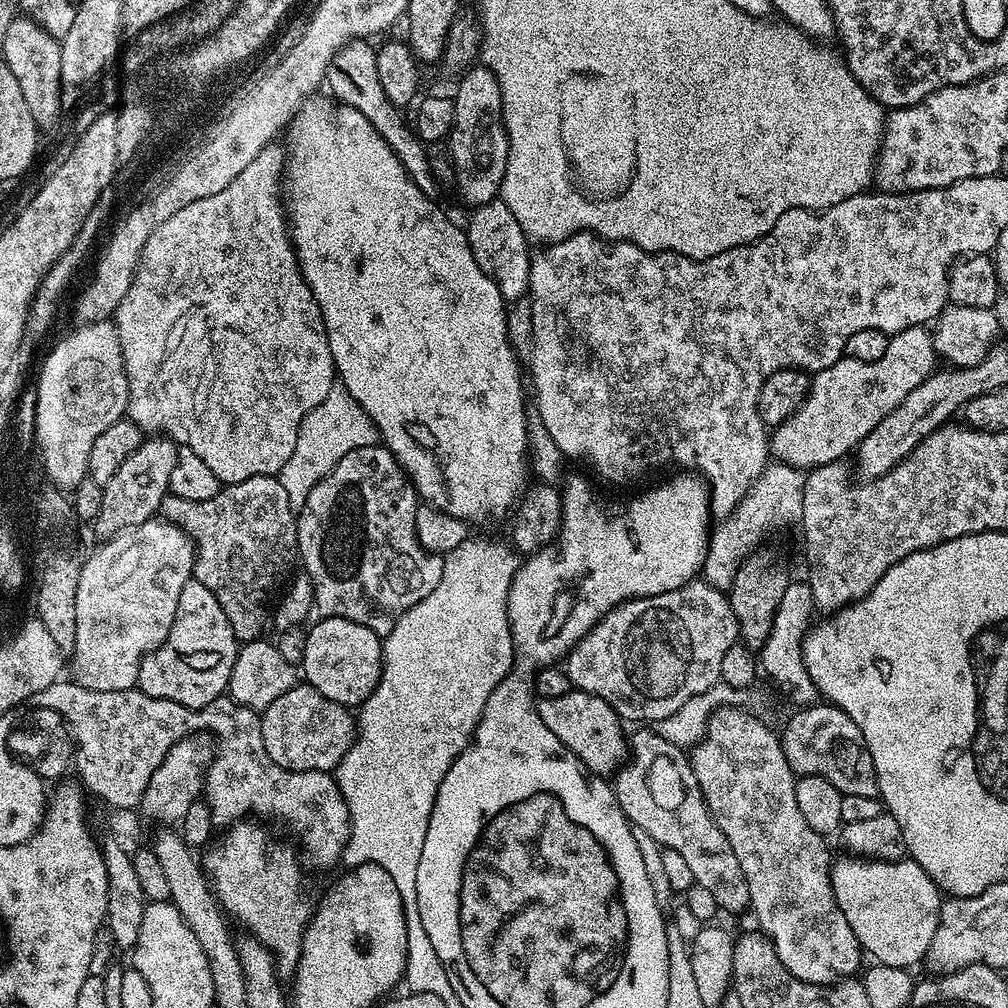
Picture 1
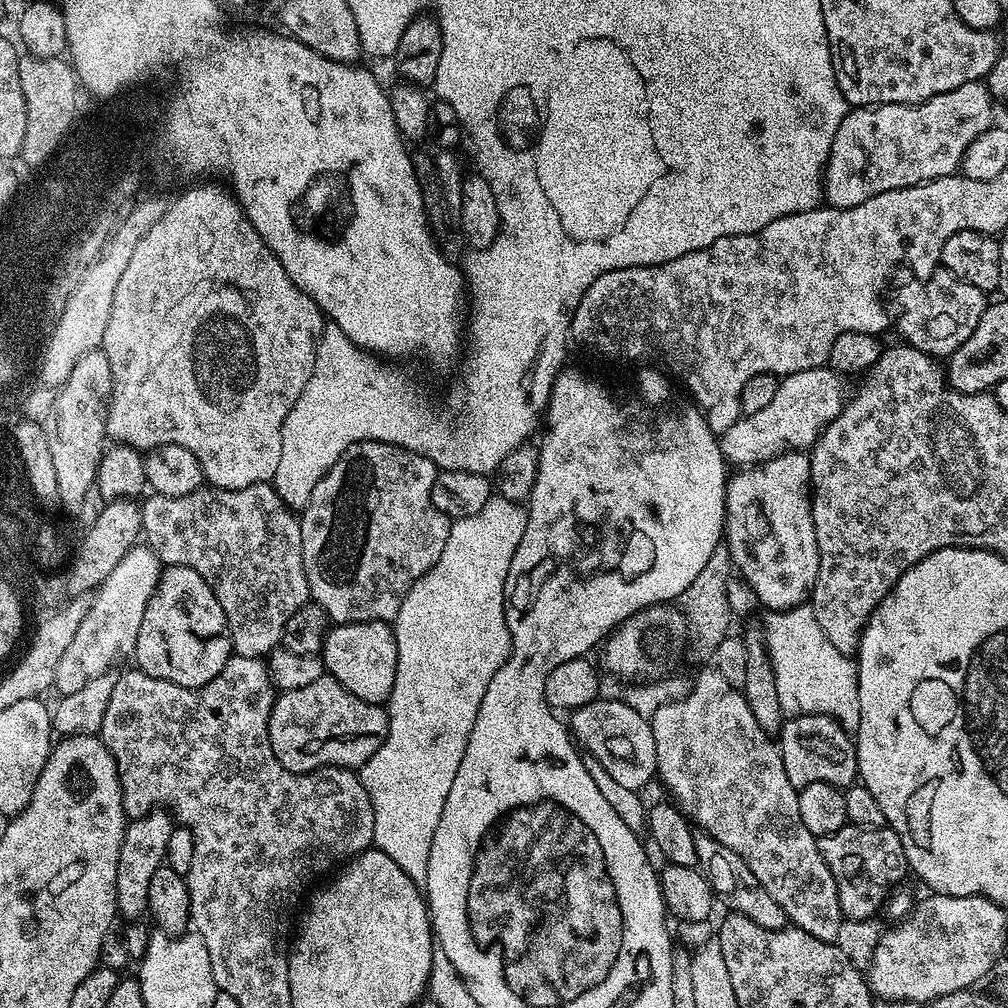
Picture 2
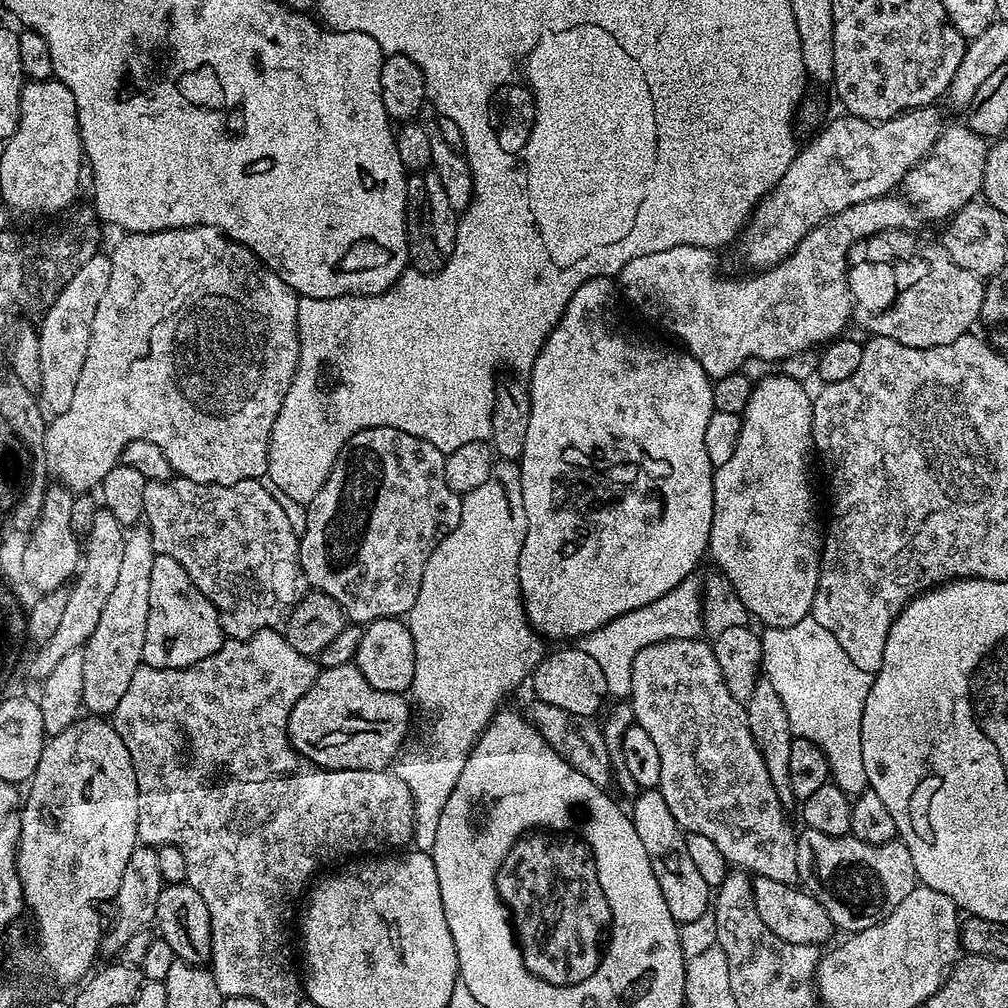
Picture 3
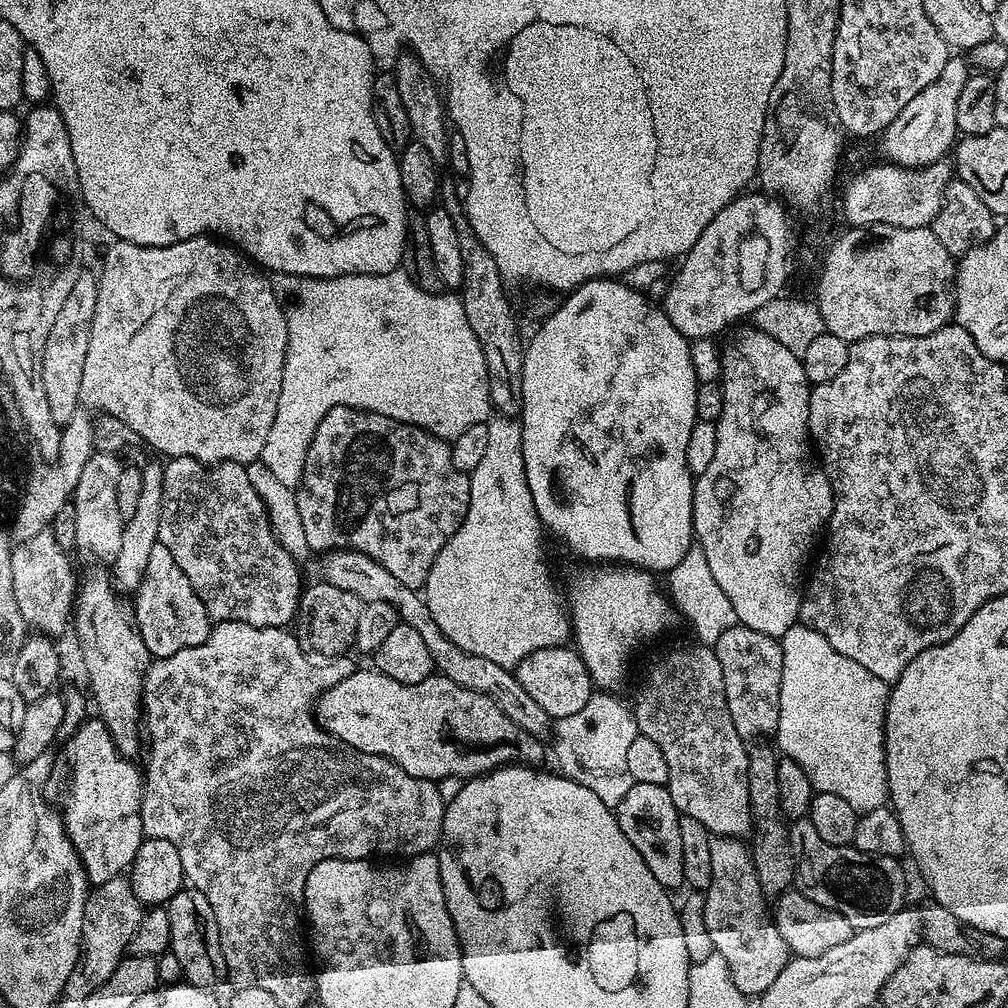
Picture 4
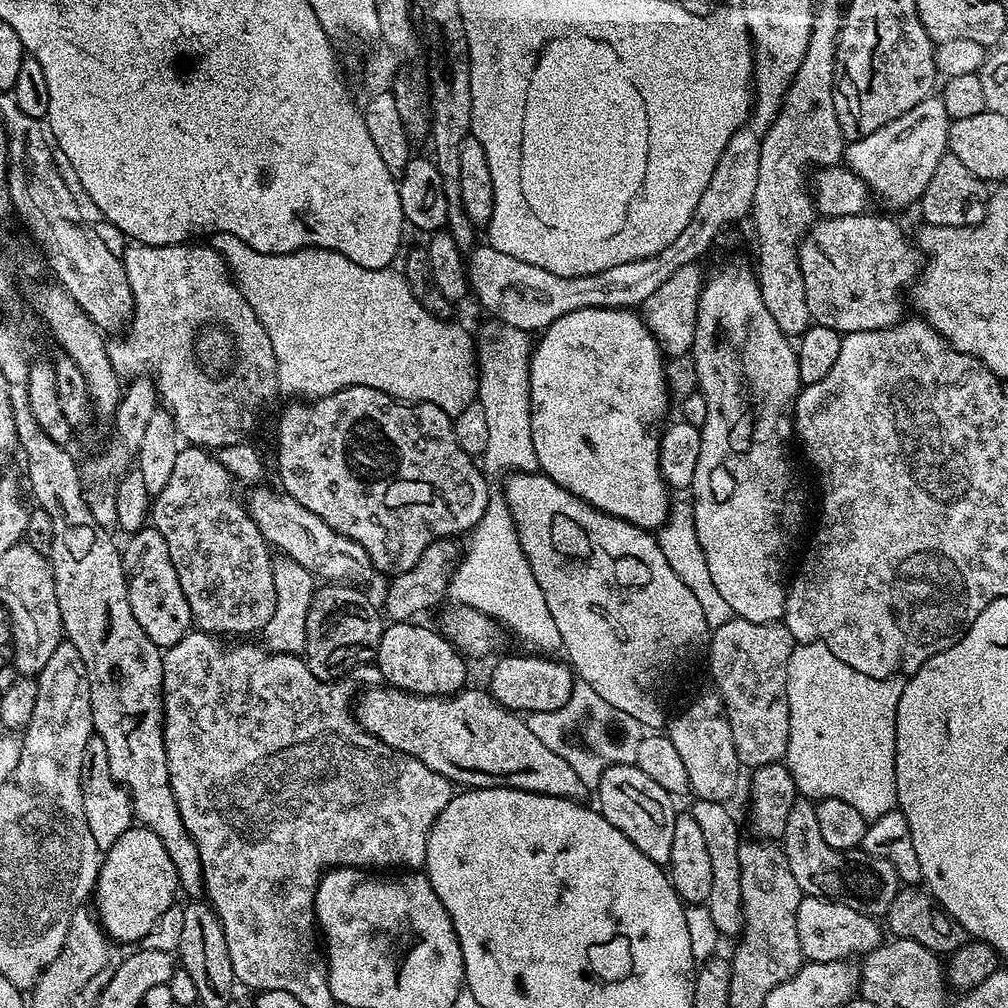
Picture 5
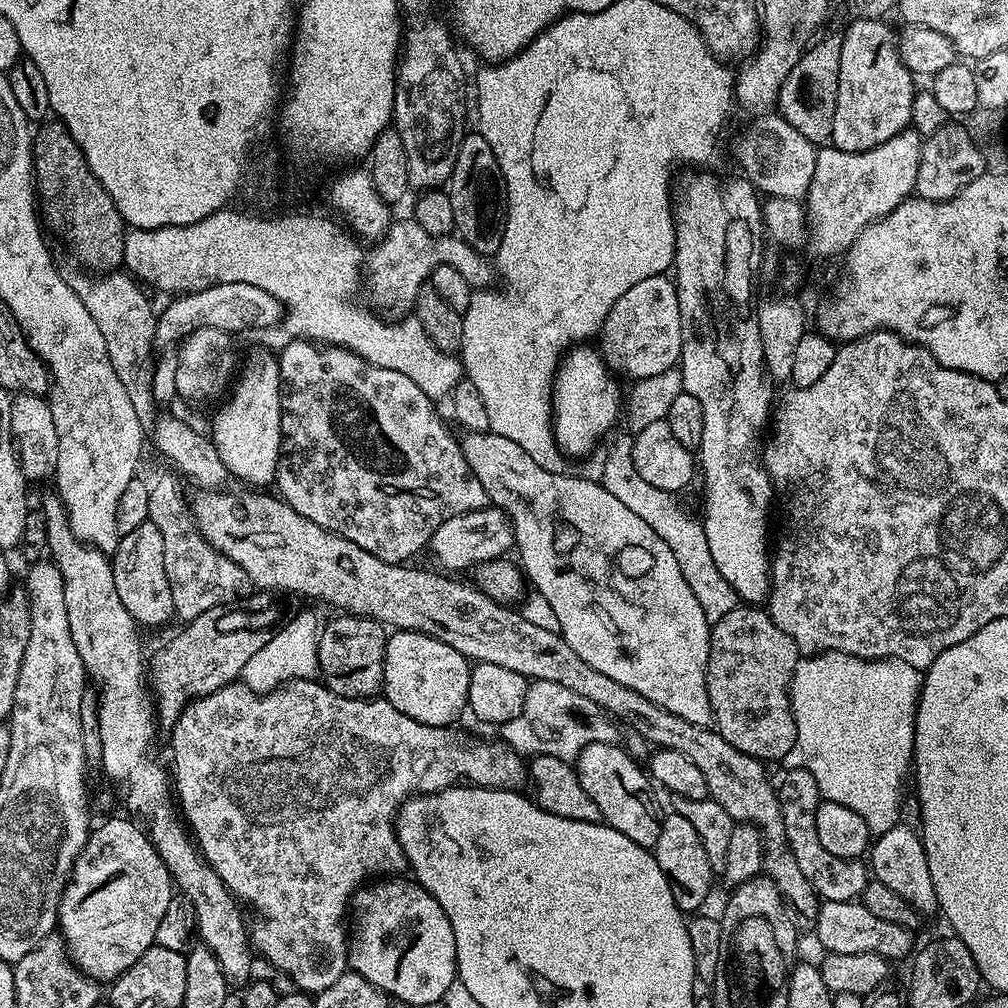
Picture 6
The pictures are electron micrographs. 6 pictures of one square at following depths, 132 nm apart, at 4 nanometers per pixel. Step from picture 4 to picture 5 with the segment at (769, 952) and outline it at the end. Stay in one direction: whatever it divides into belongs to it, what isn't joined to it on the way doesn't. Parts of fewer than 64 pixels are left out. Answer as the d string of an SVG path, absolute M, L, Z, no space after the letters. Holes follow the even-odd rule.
M697 799L696 805L690 808L694 822L702 830L706 838L706 847L710 853L710 870L714 870L714 879L710 885L710 894L706 901L708 916L712 924L724 936L739 937L742 927L740 919L740 903L742 902L742 888L740 886L740 863L738 862L738 850L742 843L740 828L732 817L727 803L719 800Z

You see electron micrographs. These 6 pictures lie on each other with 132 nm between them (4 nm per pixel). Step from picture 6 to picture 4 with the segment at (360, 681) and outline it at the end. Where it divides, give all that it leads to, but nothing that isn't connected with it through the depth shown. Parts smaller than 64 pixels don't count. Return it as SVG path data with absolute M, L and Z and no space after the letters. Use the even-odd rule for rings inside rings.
M317 582L303 589L300 593L300 605L296 607L294 617L295 643L304 647L305 653L317 652L320 658L342 656L351 649L355 642L355 630L358 627L358 616L364 604L350 590L338 590L338 586L330 586Z

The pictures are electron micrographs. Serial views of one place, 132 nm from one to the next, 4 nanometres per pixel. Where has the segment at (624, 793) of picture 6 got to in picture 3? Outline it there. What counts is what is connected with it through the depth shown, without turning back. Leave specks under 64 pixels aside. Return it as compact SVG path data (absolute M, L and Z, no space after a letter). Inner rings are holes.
M640 790L637 793L630 815L634 830L638 830L638 839L642 841L646 854L650 854L650 866L654 866L654 878L658 878L662 898L666 898L666 906L677 924L693 922L709 911L710 889L686 851L686 833L674 814L670 814L670 806L666 806L666 798L662 798L659 790Z

